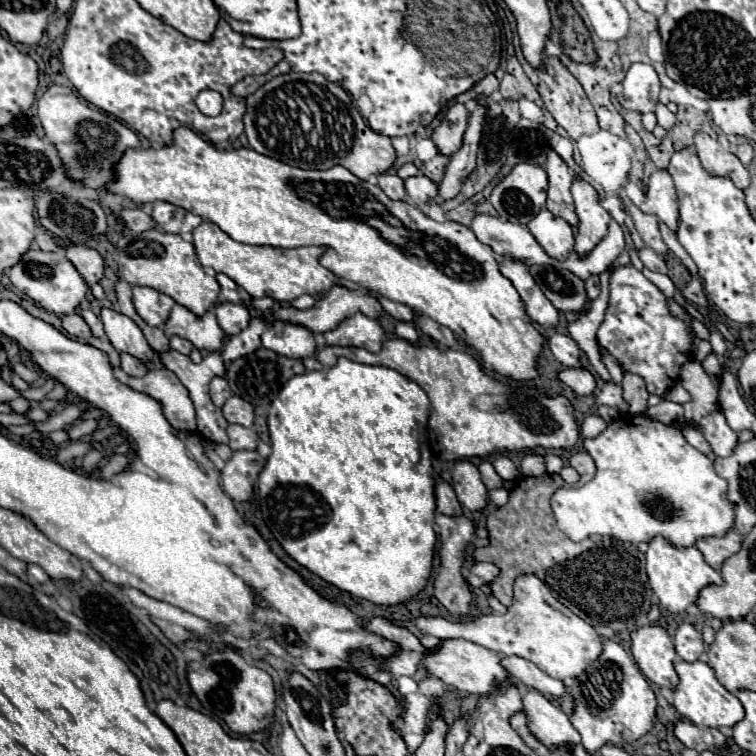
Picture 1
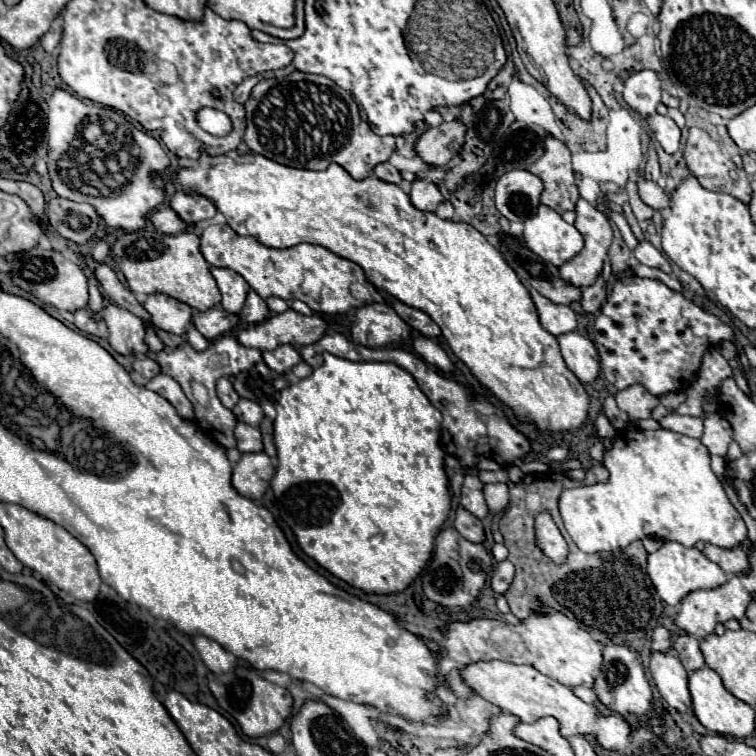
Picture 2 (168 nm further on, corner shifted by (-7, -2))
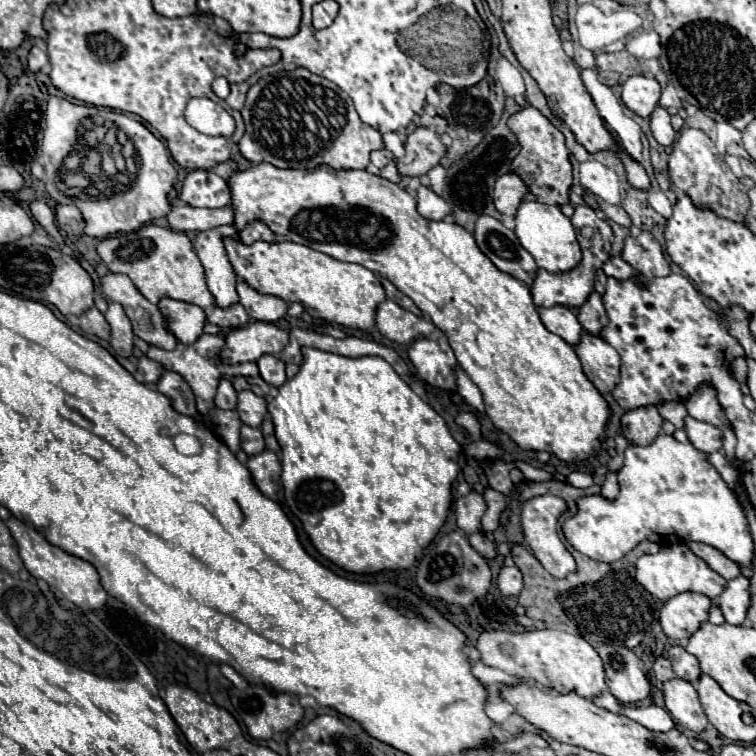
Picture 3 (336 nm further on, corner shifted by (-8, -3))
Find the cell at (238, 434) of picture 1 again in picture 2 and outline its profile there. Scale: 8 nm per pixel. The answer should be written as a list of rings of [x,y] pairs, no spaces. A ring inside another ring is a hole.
[[[237,423],[237,427],[235,427],[235,439],[237,439],[237,449],[241,453],[263,451],[261,431],[257,427],[251,427],[247,423]]]

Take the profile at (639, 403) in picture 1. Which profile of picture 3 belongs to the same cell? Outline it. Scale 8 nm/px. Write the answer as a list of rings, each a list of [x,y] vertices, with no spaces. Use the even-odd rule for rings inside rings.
[[[640,406],[624,412],[622,432],[632,444],[650,444],[662,430],[662,416],[656,406]]]

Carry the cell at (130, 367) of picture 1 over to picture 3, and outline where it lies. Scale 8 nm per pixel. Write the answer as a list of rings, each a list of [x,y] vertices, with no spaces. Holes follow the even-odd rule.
[[[142,356],[138,362],[138,372],[142,374],[144,384],[156,384],[158,378],[164,374],[164,368],[162,368],[162,364],[150,360],[148,356]]]

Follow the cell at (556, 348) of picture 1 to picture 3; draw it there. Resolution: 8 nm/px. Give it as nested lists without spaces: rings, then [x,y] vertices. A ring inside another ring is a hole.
[[[588,332],[582,334],[580,342],[574,346],[576,356],[580,358],[586,378],[598,388],[598,392],[612,392],[620,380],[620,356],[606,344],[600,336]]]

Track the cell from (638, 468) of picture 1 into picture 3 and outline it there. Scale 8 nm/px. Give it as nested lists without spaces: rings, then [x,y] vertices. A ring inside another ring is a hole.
[[[658,434],[656,440],[648,446],[630,444],[624,452],[624,466],[618,470],[620,494],[616,500],[606,500],[602,494],[582,496],[576,500],[578,512],[564,520],[562,532],[566,540],[582,554],[598,562],[616,562],[624,554],[628,554],[638,542],[664,542],[666,536],[674,536],[682,542],[704,542],[720,552],[724,552],[730,560],[738,564],[750,564],[754,558],[752,536],[748,528],[748,520],[742,508],[736,502],[734,492],[720,478],[716,468],[708,462],[708,454],[696,450],[690,442],[678,442],[668,434]]]

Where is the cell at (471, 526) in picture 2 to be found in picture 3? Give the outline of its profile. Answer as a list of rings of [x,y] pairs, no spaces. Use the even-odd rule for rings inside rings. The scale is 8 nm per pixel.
[[[474,532],[474,534],[468,534],[468,542],[470,546],[480,552],[482,556],[486,558],[494,558],[496,556],[496,542],[492,542],[484,532]]]

